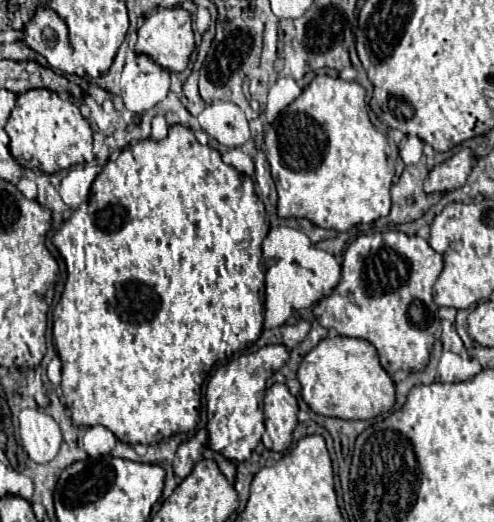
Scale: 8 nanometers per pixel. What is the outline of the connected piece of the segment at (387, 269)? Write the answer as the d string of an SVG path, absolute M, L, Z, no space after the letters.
M404 232L360 236L344 252L340 284L328 298L314 306L314 316L323 327L334 328L340 336L354 336L372 342L378 350L380 364L388 374L396 374L398 370L422 370L430 358L436 330L440 326L438 306L432 300L432 286L440 272L442 256L420 236L406 236Z

